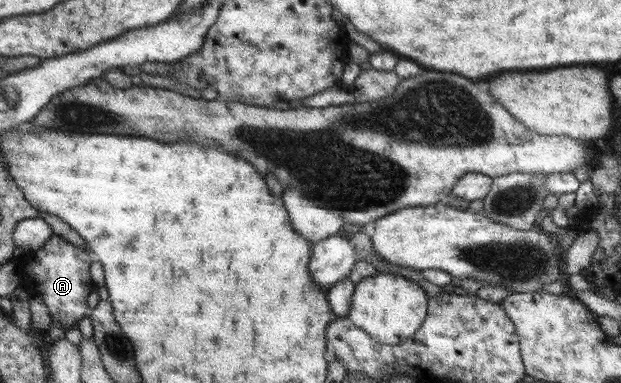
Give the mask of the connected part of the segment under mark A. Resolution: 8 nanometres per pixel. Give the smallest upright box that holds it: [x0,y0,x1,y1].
[18,234,93,332]

